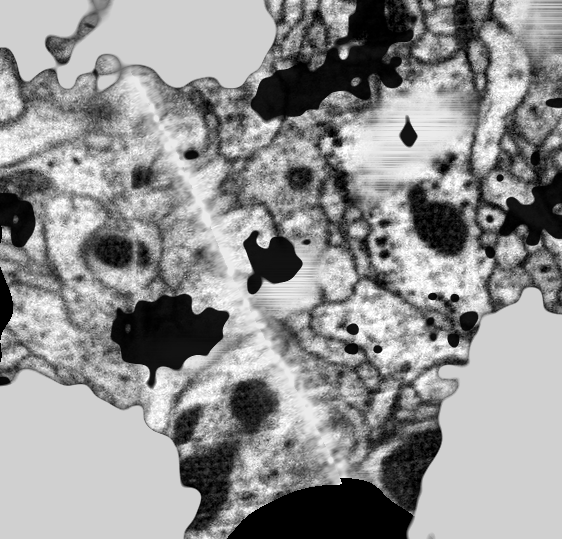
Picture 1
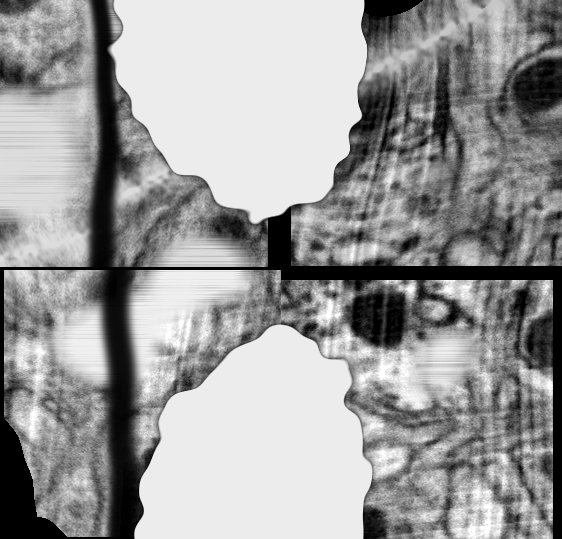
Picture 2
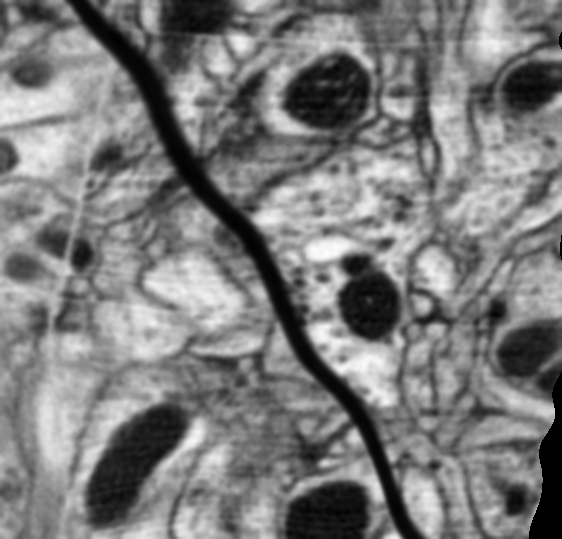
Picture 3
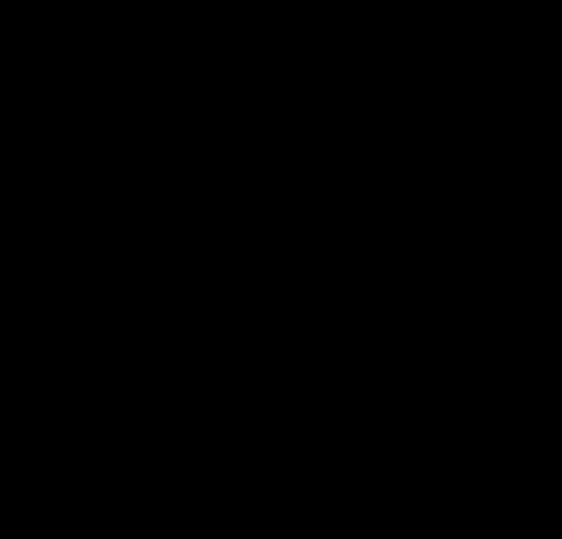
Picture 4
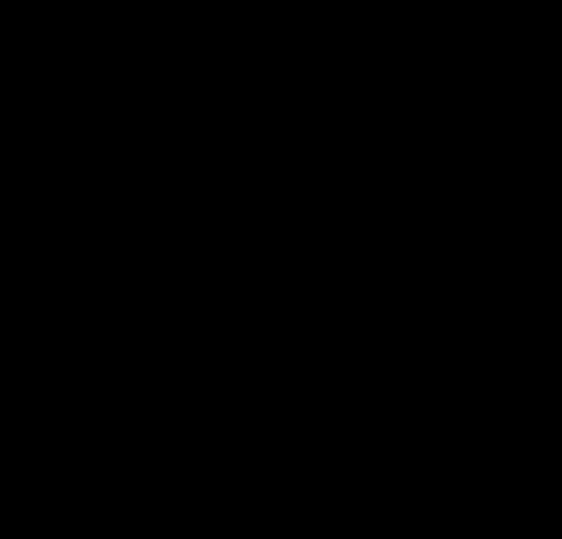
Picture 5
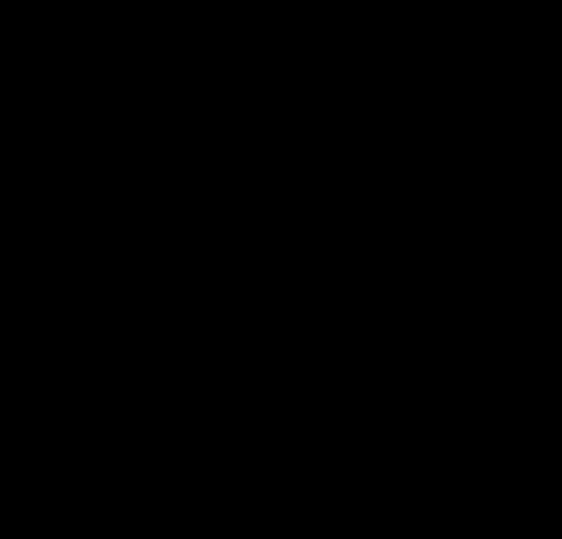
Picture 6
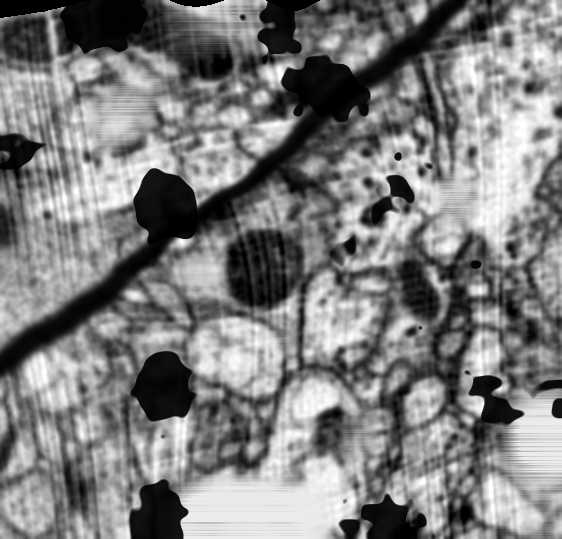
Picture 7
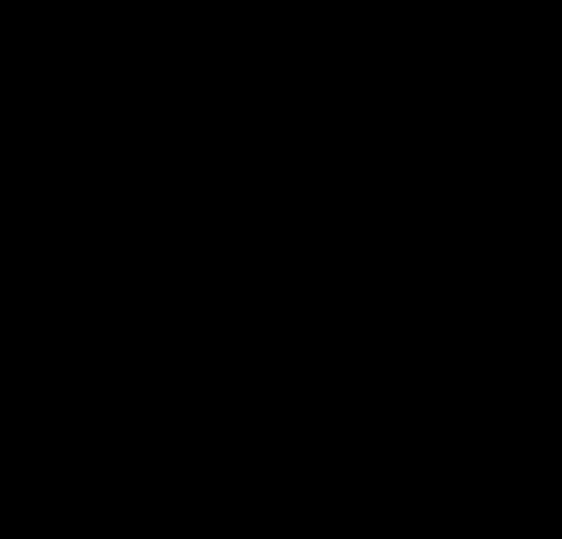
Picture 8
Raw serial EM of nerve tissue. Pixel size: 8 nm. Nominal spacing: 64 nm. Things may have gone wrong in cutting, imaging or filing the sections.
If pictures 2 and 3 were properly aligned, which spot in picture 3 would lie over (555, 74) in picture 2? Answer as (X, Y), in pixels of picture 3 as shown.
(544, 77)

